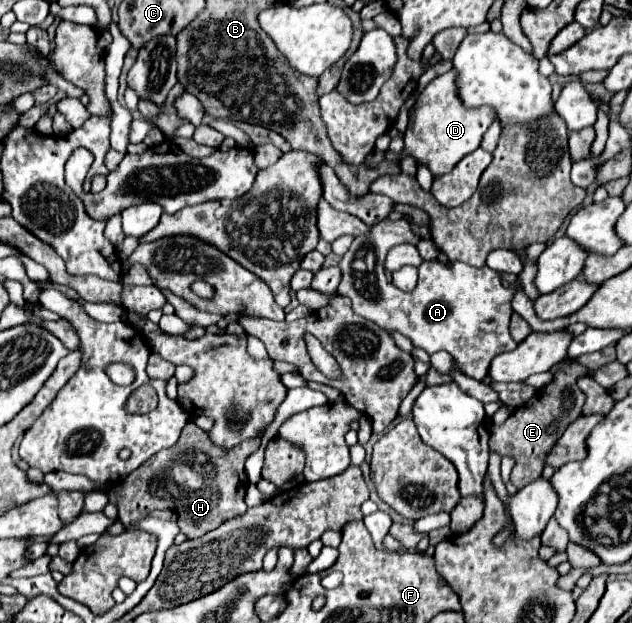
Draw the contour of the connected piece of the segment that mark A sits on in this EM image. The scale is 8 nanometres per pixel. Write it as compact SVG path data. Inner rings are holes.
M388 218L372 224L368 234L356 236L350 250L340 260L342 282L338 294L348 296L354 312L366 320L376 322L388 332L400 330L414 346L424 348L428 354L440 350L448 352L464 374L484 380L492 358L518 346L508 332L516 288L502 286L500 276L488 266L472 268L464 262L434 260L420 264L418 286L414 292L406 294L398 288L394 290L392 282L386 280L384 262L392 247L407 241L416 245L420 237L412 232L406 220L394 222Z

